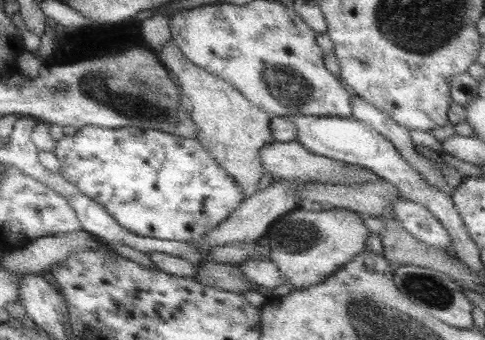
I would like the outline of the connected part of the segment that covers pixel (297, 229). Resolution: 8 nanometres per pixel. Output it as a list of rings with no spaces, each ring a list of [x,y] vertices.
[[[334,207],[330,210],[294,209],[280,217],[267,232],[265,241],[271,248],[269,258],[282,271],[285,284],[283,291],[294,290],[297,293],[305,293],[315,284],[323,283],[331,274],[338,272],[344,264],[350,262],[355,256],[366,250],[366,242],[370,236],[370,230],[364,225],[362,215],[356,211]]]

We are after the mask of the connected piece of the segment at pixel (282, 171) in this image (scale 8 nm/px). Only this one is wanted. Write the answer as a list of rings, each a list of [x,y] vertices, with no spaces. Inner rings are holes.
[[[275,140],[273,143],[266,144],[260,149],[260,158],[265,172],[272,174],[275,179],[306,179],[314,180],[313,182],[352,186],[354,184],[376,182],[375,180],[380,177],[372,170],[361,165],[348,164],[327,156],[314,154],[297,140],[292,142],[278,142]]]

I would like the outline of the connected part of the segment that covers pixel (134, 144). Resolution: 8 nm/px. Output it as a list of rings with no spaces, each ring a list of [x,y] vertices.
[[[86,125],[73,136],[64,135],[53,150],[68,182],[102,204],[120,226],[162,240],[190,241],[217,227],[236,210],[242,199],[242,187],[216,164],[213,156],[196,139],[183,138],[158,130],[142,128],[102,128]]]

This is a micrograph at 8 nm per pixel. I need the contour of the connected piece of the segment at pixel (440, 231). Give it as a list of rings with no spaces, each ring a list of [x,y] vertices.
[[[399,196],[393,202],[393,209],[395,219],[400,221],[414,238],[434,248],[452,250],[452,236],[425,206]]]

